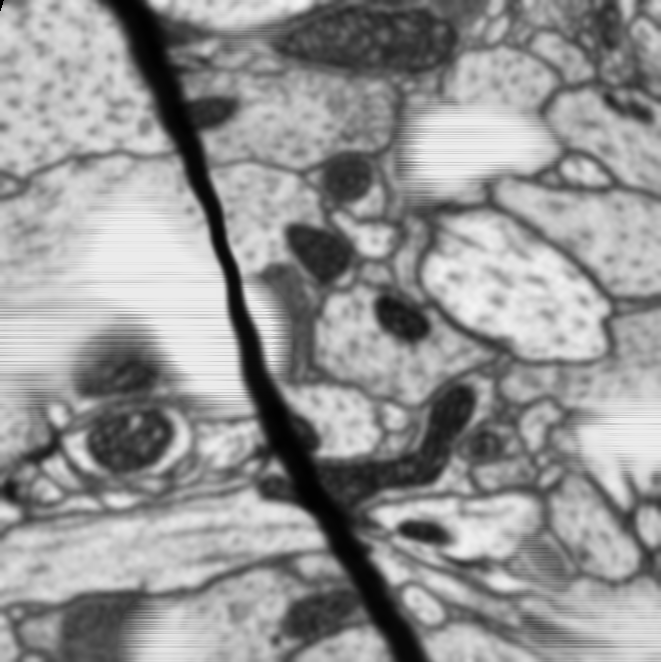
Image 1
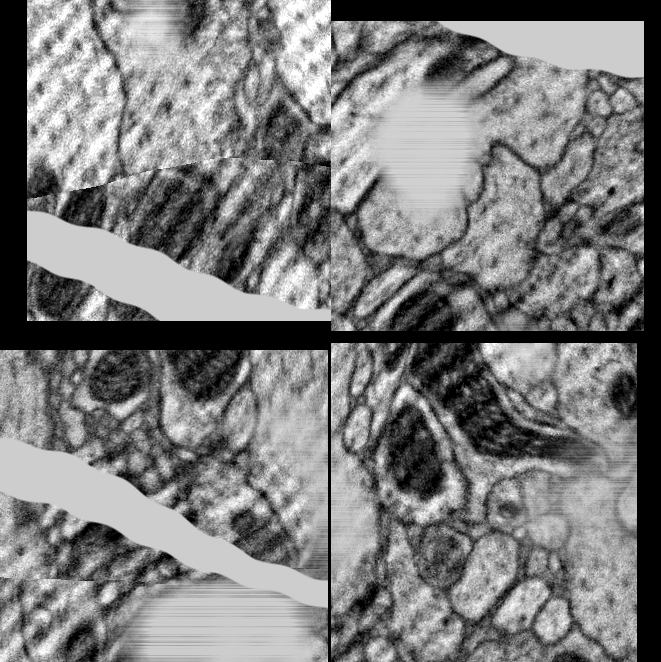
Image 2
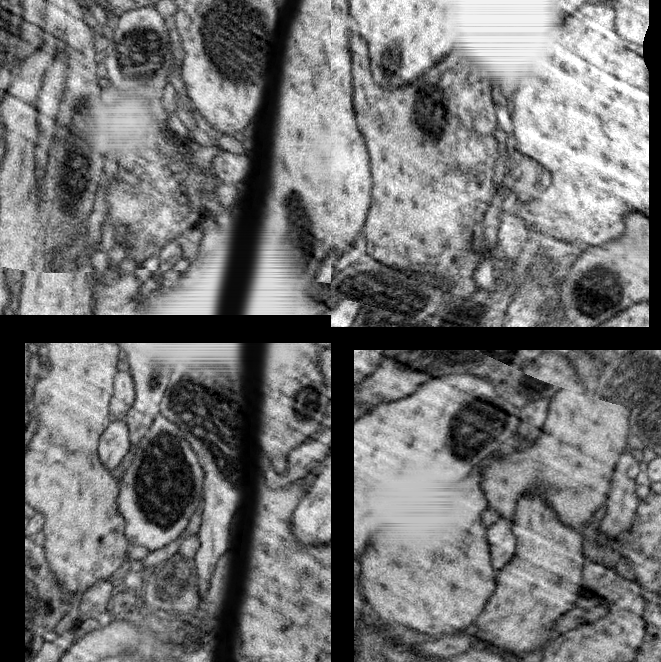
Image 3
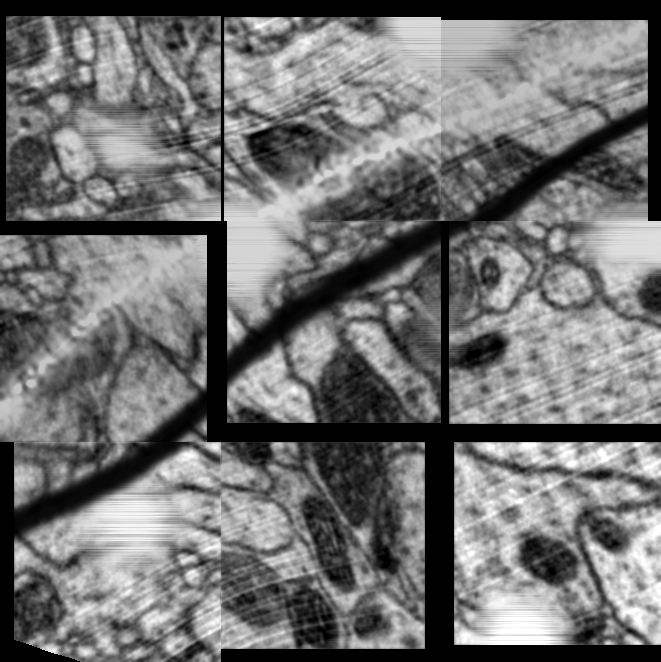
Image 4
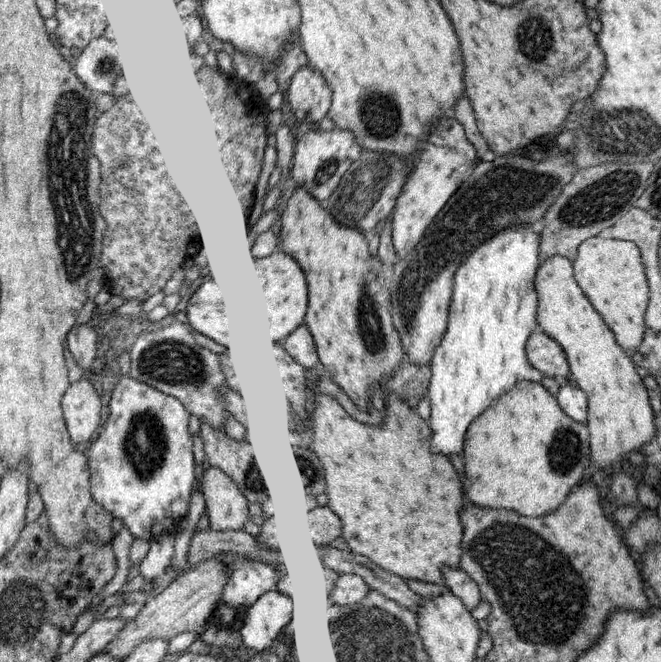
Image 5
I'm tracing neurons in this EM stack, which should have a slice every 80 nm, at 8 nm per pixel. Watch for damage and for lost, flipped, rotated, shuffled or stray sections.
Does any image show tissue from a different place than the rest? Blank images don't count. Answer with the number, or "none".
none

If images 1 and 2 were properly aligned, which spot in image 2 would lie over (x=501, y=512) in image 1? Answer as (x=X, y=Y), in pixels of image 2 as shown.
(x=467, y=508)

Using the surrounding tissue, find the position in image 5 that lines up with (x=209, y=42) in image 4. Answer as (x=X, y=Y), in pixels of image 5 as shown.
(x=53, y=565)

